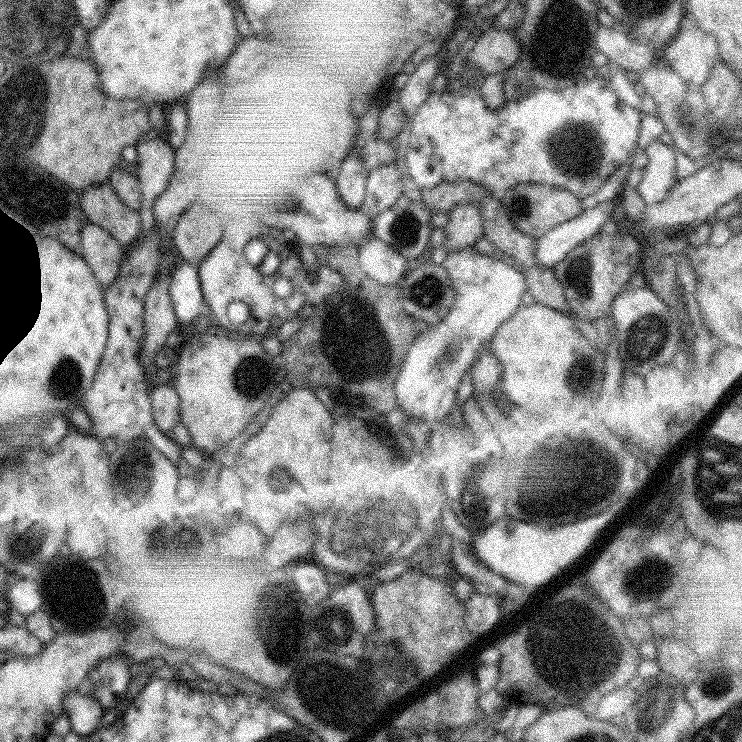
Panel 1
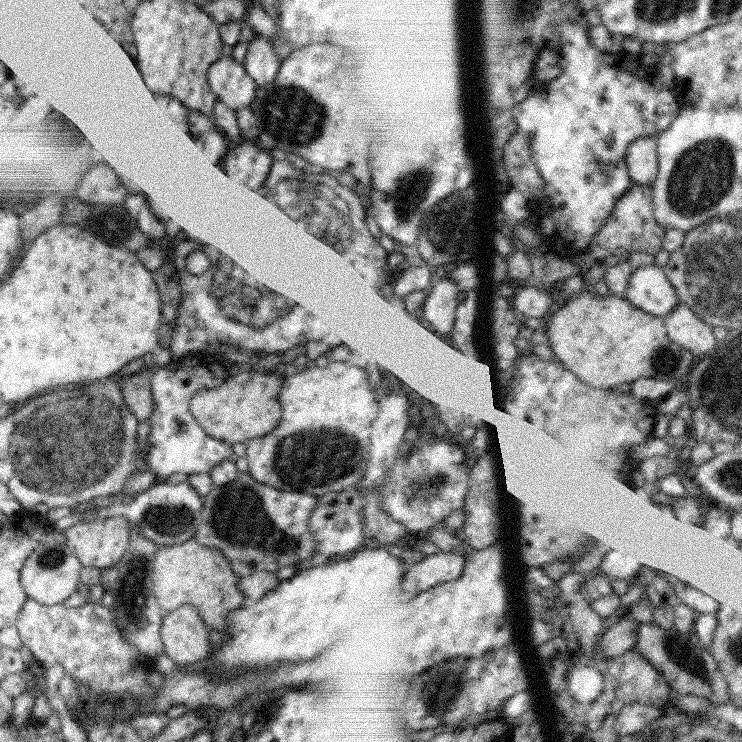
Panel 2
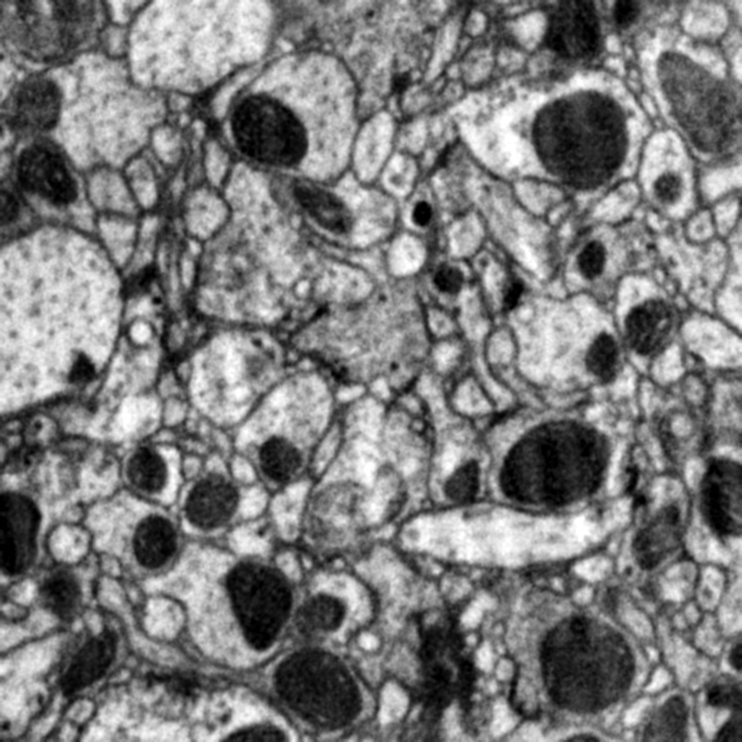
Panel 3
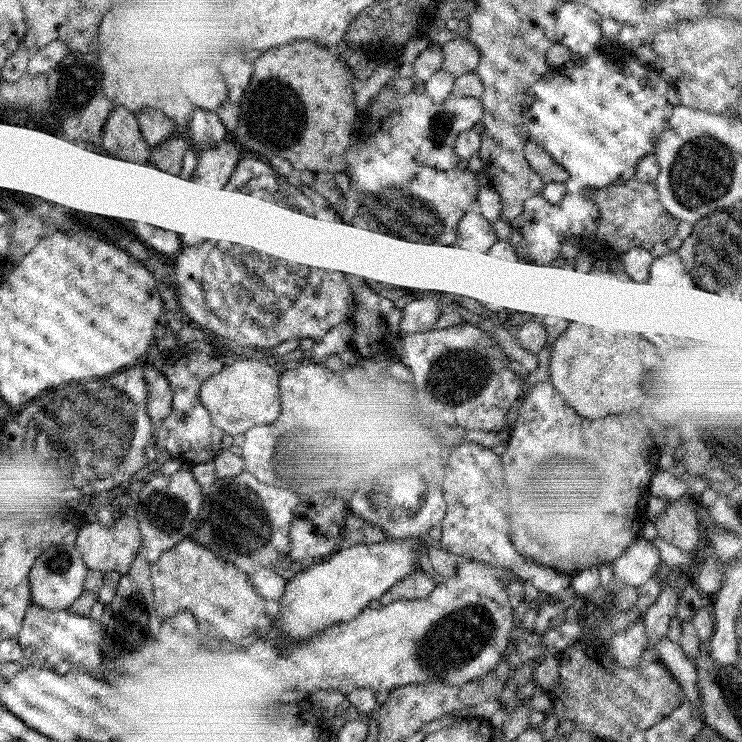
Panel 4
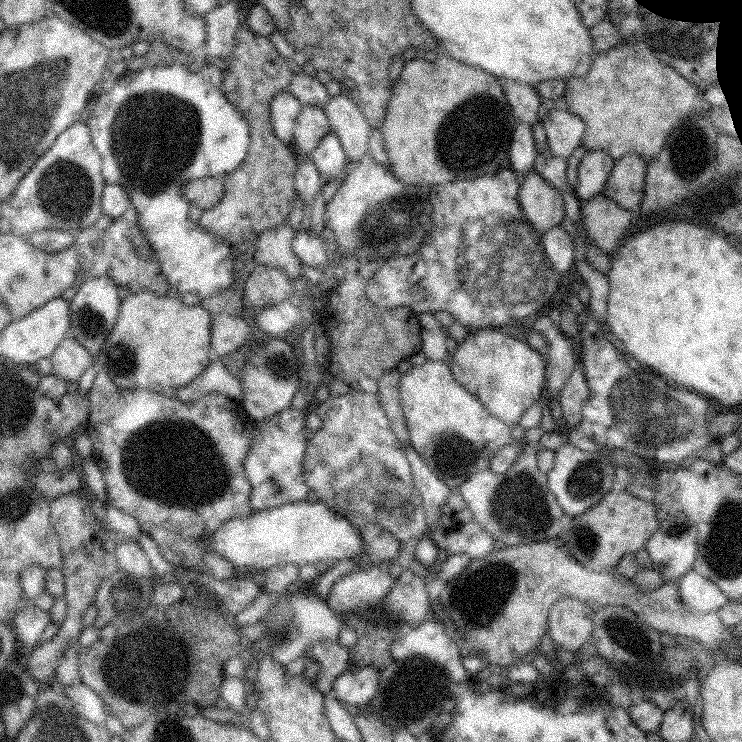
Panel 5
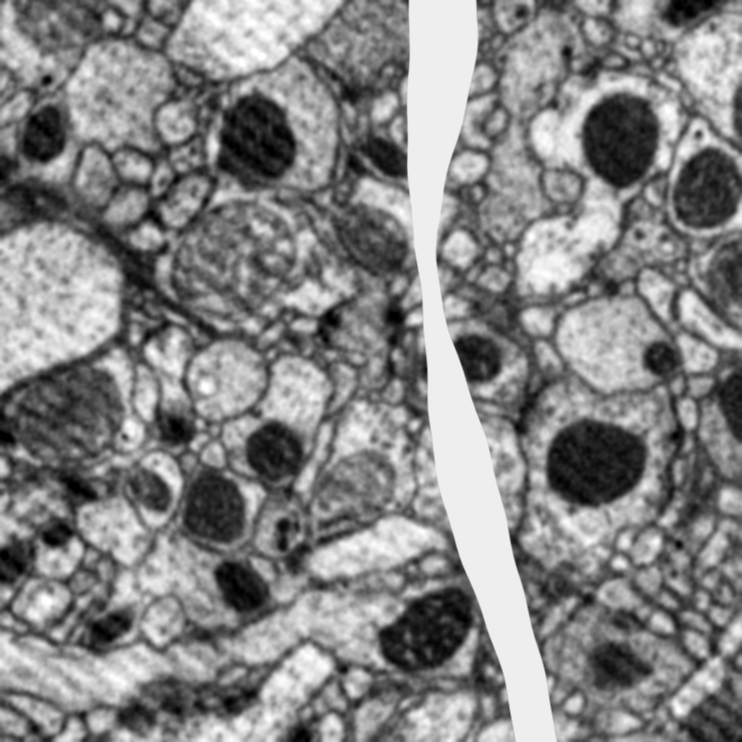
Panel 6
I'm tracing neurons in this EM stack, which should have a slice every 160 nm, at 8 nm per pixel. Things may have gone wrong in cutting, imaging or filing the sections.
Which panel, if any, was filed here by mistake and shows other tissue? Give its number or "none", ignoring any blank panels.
none

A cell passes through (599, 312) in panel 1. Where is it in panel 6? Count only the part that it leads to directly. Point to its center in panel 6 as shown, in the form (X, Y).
(647, 241)

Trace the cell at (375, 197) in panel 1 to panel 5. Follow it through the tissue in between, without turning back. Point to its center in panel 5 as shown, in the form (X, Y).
(329, 156)

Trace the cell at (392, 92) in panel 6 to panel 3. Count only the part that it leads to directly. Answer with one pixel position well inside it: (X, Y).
(376, 140)

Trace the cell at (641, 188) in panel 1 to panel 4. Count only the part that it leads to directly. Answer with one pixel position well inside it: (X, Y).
(709, 162)

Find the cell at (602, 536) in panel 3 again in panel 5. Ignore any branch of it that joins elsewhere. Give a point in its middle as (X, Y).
(308, 533)

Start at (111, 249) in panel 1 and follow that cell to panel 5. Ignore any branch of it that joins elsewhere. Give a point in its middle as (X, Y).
(603, 222)

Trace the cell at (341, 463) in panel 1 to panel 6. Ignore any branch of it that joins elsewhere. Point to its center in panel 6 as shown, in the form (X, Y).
(370, 473)

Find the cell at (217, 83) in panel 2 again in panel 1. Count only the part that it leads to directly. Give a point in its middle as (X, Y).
(156, 160)

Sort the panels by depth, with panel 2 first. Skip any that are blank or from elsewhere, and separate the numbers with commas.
2, 4, 6, 5, 3, 1

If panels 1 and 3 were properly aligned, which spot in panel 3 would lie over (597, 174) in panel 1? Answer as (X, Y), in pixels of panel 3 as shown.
(599, 163)

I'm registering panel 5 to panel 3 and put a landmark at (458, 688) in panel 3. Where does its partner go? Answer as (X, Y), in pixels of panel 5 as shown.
(283, 688)

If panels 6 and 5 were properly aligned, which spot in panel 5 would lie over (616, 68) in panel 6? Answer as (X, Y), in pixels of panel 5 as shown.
(157, 72)

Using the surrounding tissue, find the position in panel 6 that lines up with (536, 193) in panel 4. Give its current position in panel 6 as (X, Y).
(549, 211)

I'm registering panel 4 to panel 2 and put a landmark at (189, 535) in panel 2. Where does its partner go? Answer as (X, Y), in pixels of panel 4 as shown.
(193, 533)

